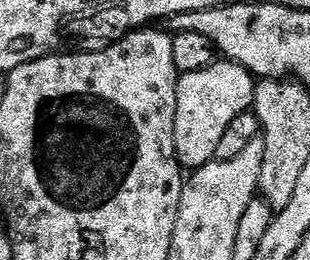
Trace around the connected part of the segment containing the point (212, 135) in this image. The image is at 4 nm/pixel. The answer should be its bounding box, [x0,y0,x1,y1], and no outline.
[175,58,255,170]

